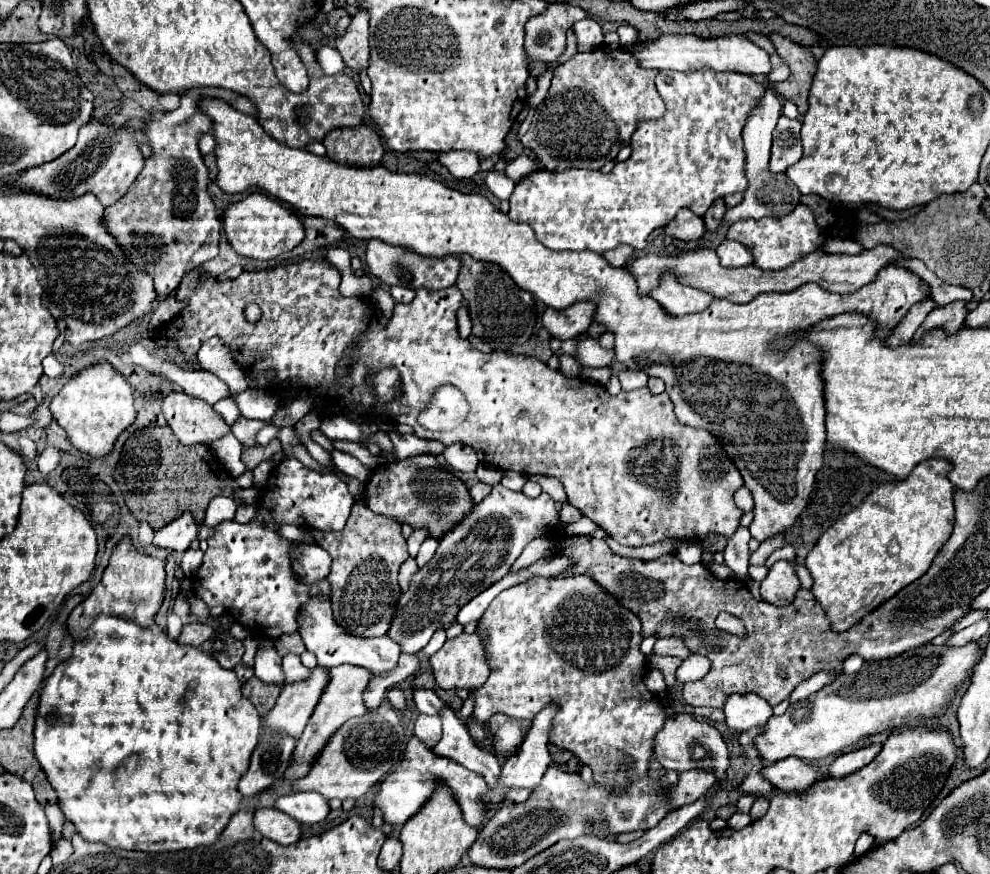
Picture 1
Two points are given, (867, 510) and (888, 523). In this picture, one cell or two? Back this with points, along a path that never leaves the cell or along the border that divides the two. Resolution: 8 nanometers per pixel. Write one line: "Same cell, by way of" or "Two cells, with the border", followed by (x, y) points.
Same cell, by way of (878, 516)

